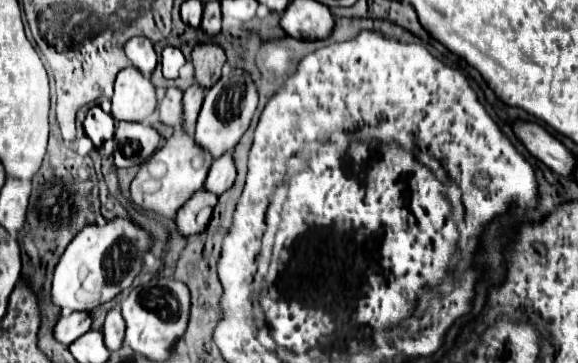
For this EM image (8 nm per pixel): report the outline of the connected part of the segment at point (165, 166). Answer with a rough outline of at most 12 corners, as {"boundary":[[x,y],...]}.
{"boundary":[[179,131],[131,183],[133,207],[173,219],[211,157]]}

